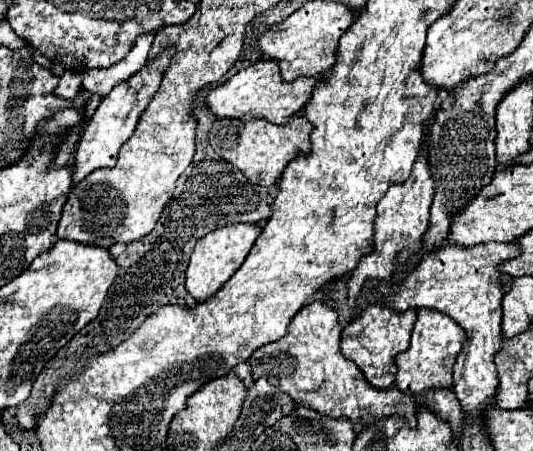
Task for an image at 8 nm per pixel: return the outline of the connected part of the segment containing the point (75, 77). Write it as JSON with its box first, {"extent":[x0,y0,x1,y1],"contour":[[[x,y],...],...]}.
{"extent":[56,70,82,98],"contour":[[[66,70],[62,74],[62,82],[60,86],[56,88],[56,96],[62,96],[62,98],[76,98],[76,94],[82,90],[82,74],[80,72],[74,72],[74,70]]]}

